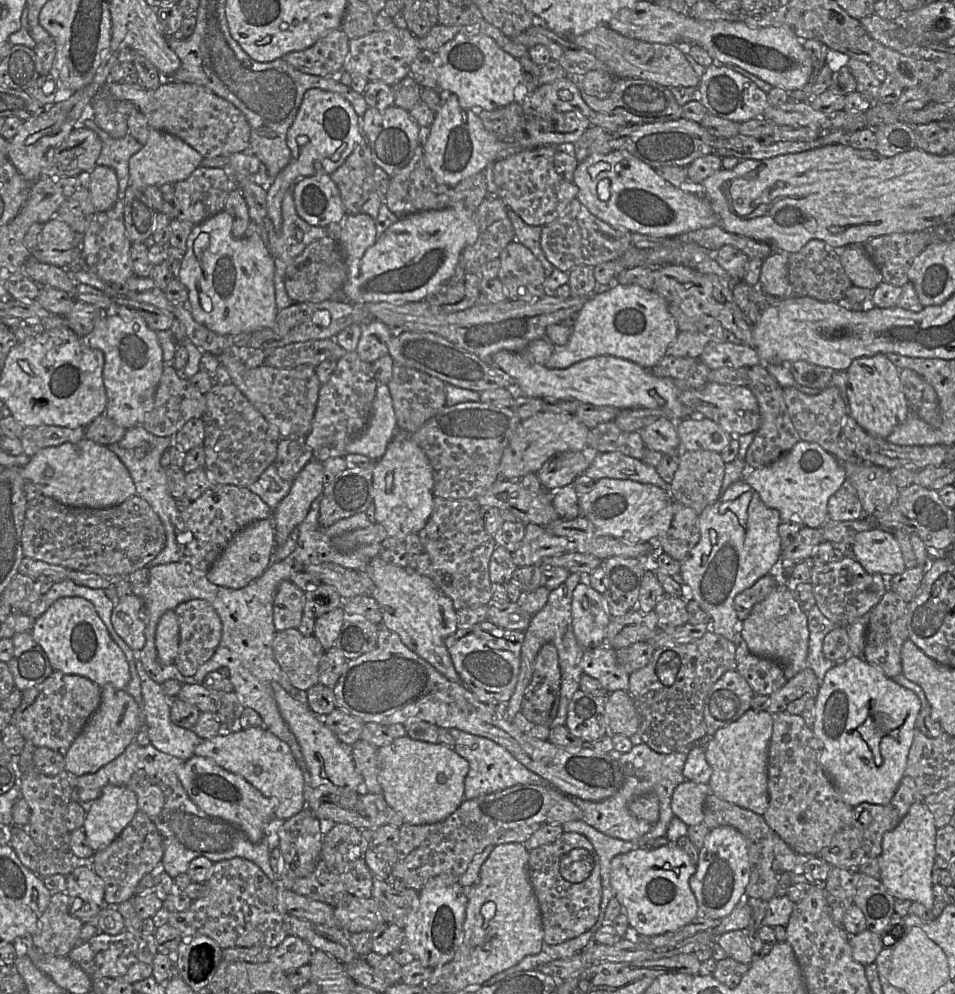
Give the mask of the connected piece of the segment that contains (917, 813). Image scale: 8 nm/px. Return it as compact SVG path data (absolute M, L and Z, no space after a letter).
M924 802L914 803L900 823L883 836L882 852L878 858L880 880L895 899L918 902L933 909L932 870L935 864L937 828L933 815Z

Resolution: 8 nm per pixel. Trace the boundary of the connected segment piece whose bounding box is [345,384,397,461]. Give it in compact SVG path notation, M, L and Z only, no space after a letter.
M377 384L368 425L348 443L345 452L378 460L396 433L397 422L389 388L387 384Z

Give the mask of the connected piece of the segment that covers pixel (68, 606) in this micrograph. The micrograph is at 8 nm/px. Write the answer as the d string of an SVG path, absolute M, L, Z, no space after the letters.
M63 597L58 599L40 617L35 619L30 633L48 656L54 671L86 677L101 688L111 684L118 689L126 689L131 674L125 654L111 638L94 605L85 598Z

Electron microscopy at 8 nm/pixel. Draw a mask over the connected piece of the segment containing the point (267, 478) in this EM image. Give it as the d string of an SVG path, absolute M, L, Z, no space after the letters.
M272 463L247 488L257 494L269 506L272 515L281 500L288 494L291 485L291 481L284 480L278 475L276 464Z

